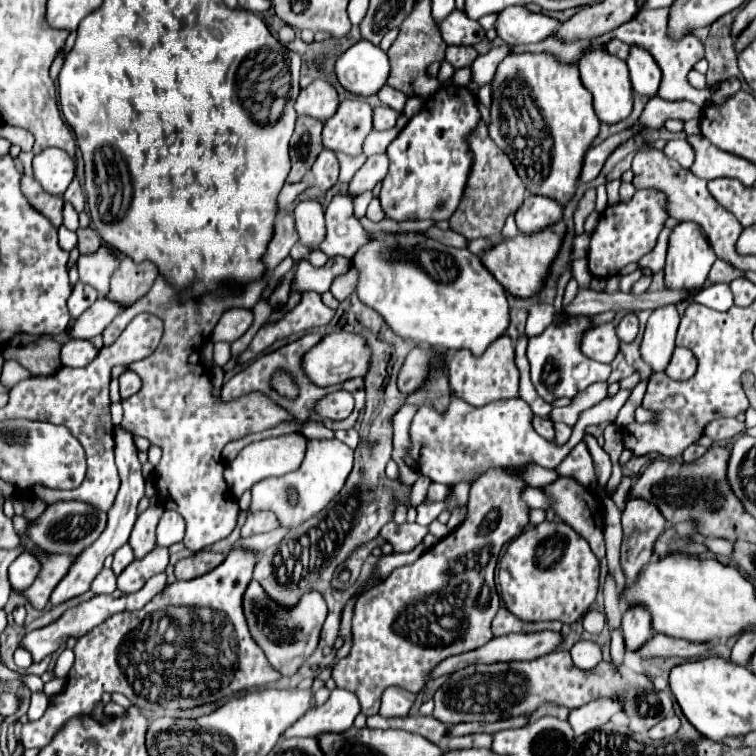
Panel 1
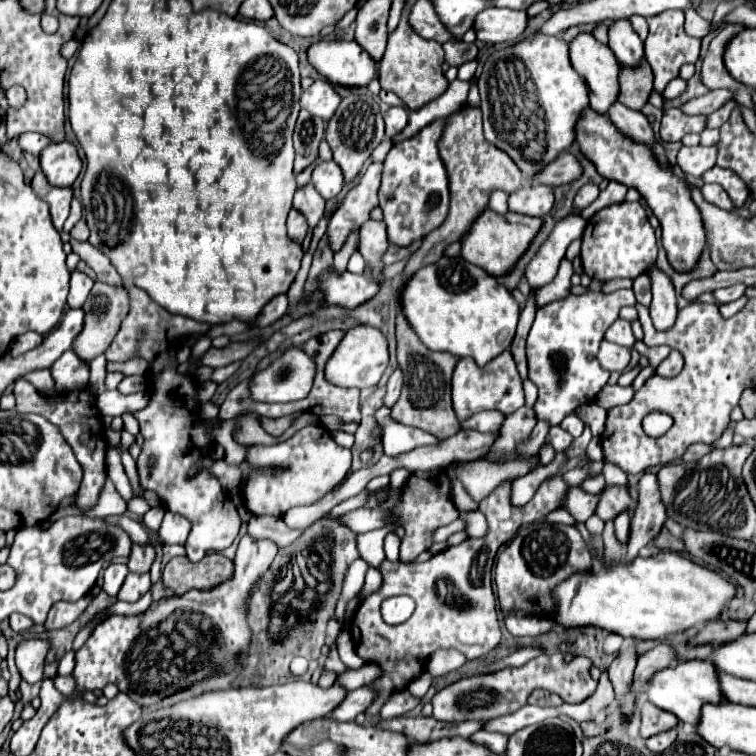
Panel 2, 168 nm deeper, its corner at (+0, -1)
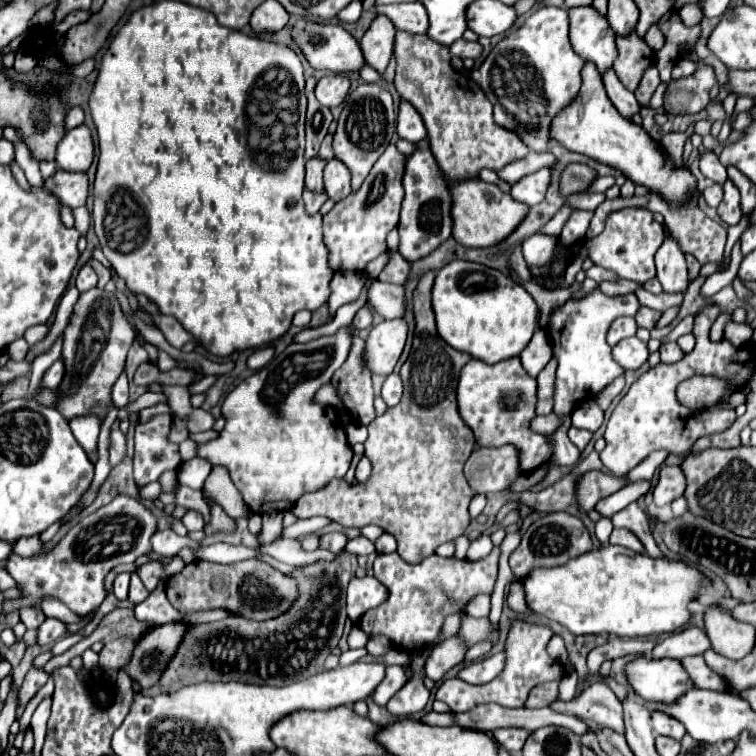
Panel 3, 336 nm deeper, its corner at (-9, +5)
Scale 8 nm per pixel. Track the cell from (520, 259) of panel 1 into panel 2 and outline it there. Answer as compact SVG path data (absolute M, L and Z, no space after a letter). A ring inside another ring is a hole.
M486 208L470 226L470 230L464 234L460 256L466 258L468 262L480 266L492 276L502 276L510 272L510 268L516 264L516 260L526 252L530 240L536 236L540 230L542 220L532 218L526 214L516 214L516 212L506 212L506 214L496 214L490 208Z

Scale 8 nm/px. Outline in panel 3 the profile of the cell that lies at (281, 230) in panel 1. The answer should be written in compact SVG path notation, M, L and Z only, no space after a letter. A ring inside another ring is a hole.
M305 190L303 192L303 202L305 202L305 212L307 214L317 214L319 212L319 208L321 208L321 204L327 200L327 196L325 194L315 194L315 192L309 192L309 190Z

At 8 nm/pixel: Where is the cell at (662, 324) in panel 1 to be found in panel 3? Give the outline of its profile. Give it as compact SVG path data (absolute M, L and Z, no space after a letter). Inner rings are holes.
M671 236L665 238L663 246L657 250L655 266L657 266L657 278L663 286L663 292L675 294L687 290L689 278L687 278L685 254L681 252L681 248L675 244Z

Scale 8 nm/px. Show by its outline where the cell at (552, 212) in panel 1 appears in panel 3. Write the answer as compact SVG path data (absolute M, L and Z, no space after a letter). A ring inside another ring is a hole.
M543 168L539 172L533 172L533 174L521 178L519 182L515 182L511 186L511 196L517 202L535 206L535 204L539 204L539 202L545 200L549 184L551 184L551 170Z

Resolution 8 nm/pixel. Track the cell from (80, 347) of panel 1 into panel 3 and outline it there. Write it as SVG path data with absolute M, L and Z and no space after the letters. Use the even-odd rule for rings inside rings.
M59 358L59 360L45 372L43 384L45 384L47 388L57 388L57 386L59 386L59 380L63 380L63 358Z

